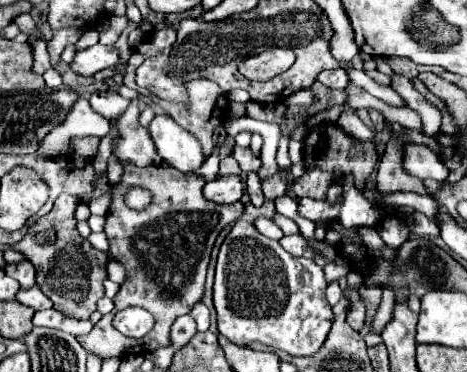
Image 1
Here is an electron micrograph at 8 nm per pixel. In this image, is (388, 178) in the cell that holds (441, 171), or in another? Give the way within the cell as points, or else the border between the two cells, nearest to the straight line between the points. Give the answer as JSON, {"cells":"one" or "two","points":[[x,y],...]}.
{"cells":"two","points":[[402,143],[400,151],[403,155],[402,165],[405,172],[423,181]]}

